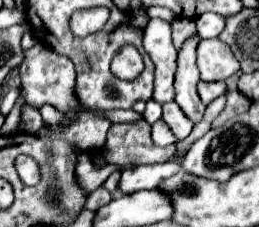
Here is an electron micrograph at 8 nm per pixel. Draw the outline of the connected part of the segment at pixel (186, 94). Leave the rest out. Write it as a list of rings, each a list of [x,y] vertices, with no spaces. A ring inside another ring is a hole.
[[[198,37],[188,39],[186,47],[182,47],[182,51],[178,53],[178,71],[176,71],[176,81],[174,81],[174,91],[176,91],[174,101],[192,123],[198,123],[204,113],[204,105],[196,91],[196,83],[200,81],[198,67],[196,67],[198,41],[200,41]]]

